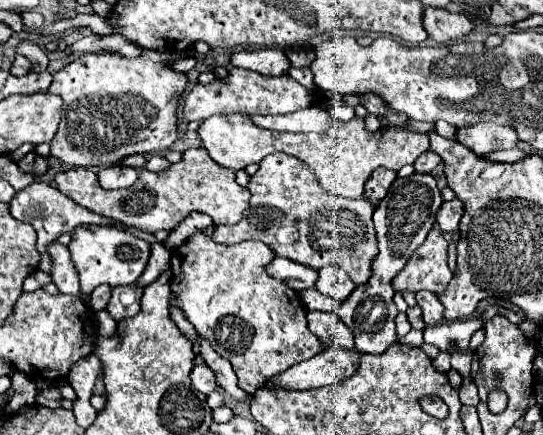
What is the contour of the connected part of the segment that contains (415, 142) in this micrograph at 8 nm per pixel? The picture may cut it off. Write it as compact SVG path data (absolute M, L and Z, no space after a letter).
M230 113L204 119L198 127L198 135L204 143L204 149L222 167L238 171L250 163L260 163L274 151L282 151L302 159L316 173L320 185L326 191L350 199L362 197L364 183L374 169L386 167L398 171L406 163L414 163L420 153L428 151L426 133L412 133L406 129L378 129L372 133L364 129L362 117L354 117L348 123L338 123L324 133L288 133L258 127L248 113Z

